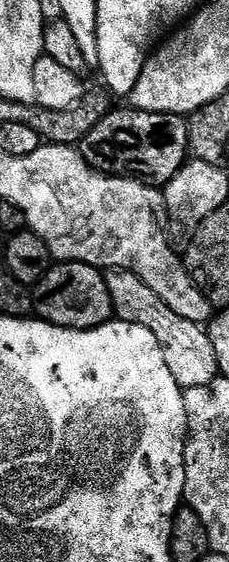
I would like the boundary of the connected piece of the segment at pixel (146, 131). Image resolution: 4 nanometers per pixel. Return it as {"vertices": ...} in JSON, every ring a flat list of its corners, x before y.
{"vertices":[[113,108,85,136,78,146,79,153,94,169,111,175,135,175,155,186,164,187,189,158,189,120,183,114,125,108]]}

